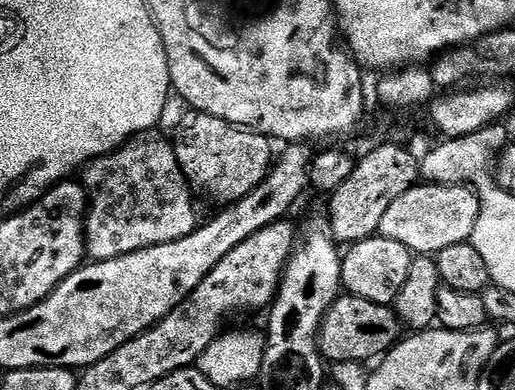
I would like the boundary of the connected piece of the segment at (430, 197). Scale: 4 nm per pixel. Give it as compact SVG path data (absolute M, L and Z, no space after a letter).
M418 183L386 211L379 236L402 243L413 255L435 255L463 241L471 242L474 223L478 223L480 200L476 190L467 185Z

